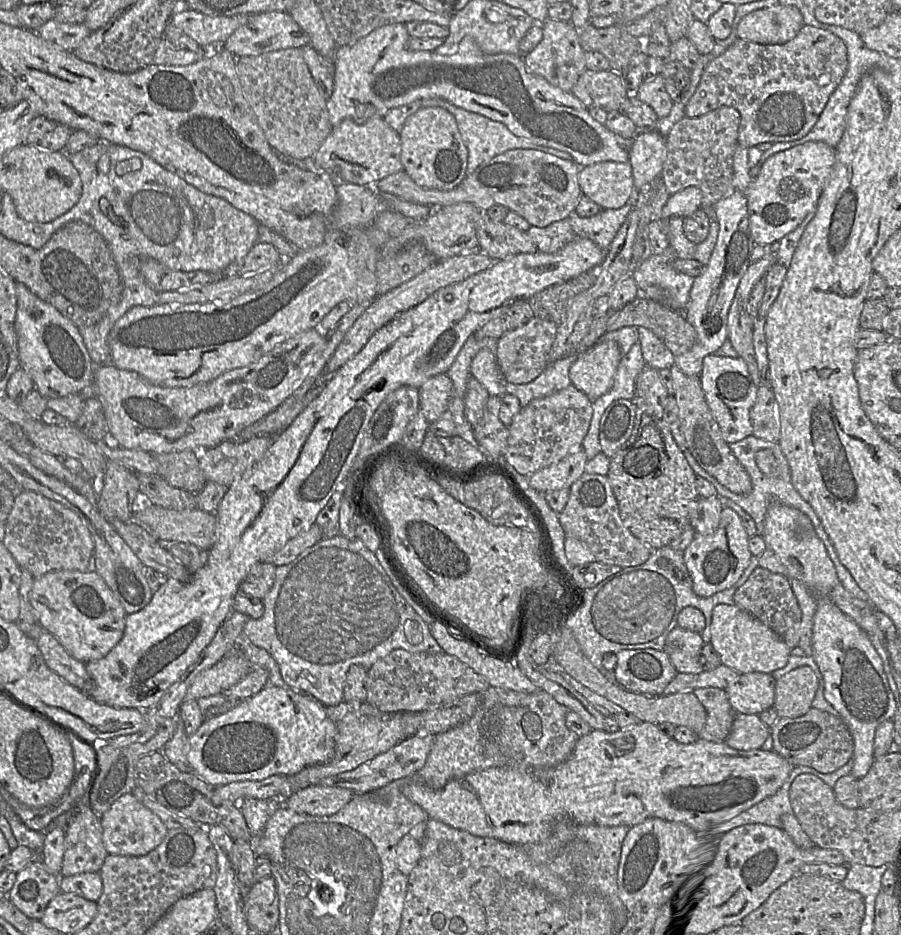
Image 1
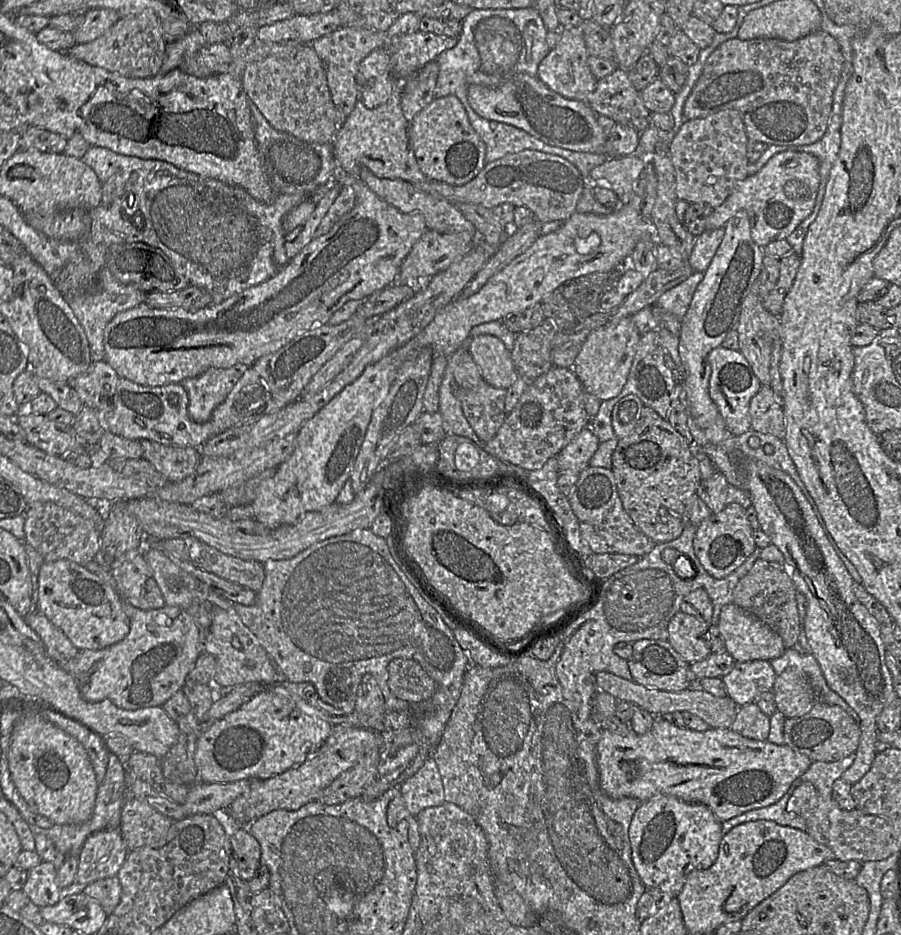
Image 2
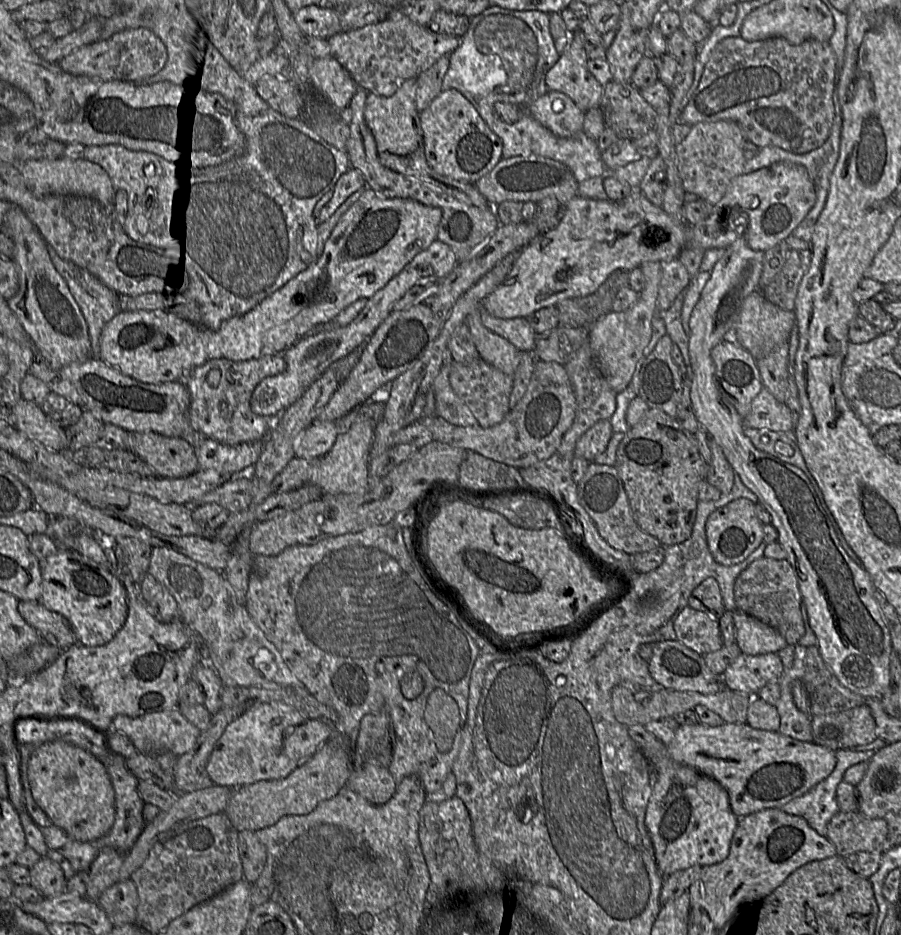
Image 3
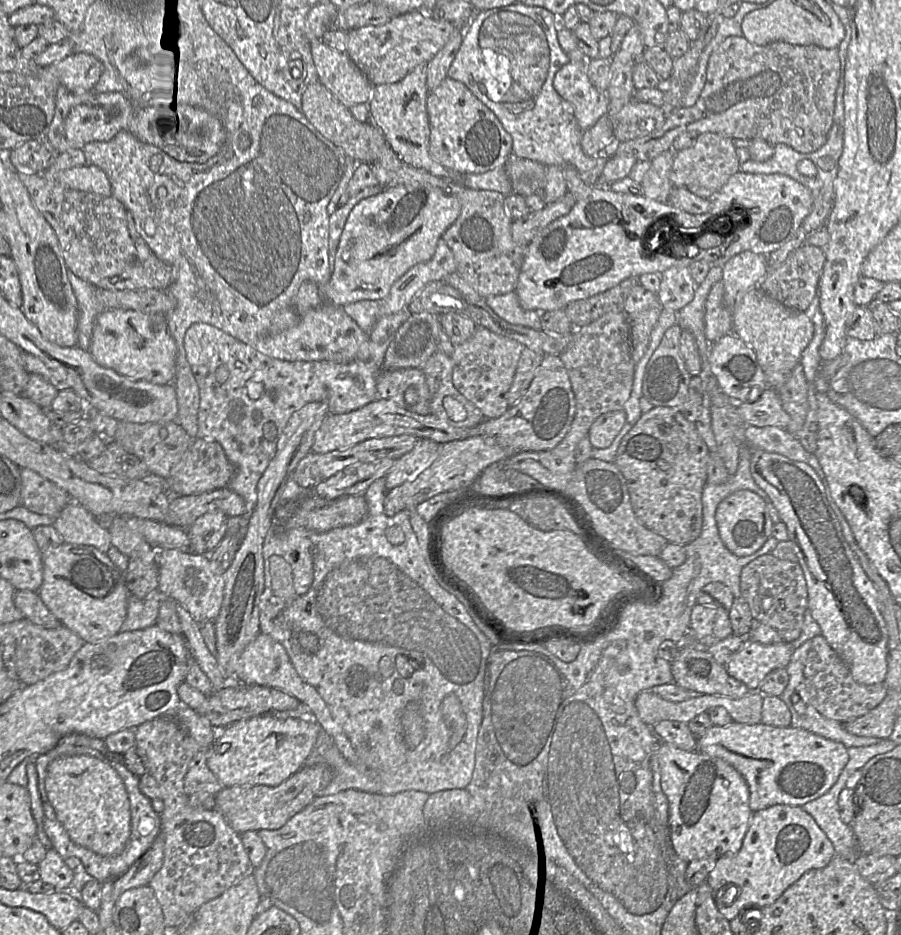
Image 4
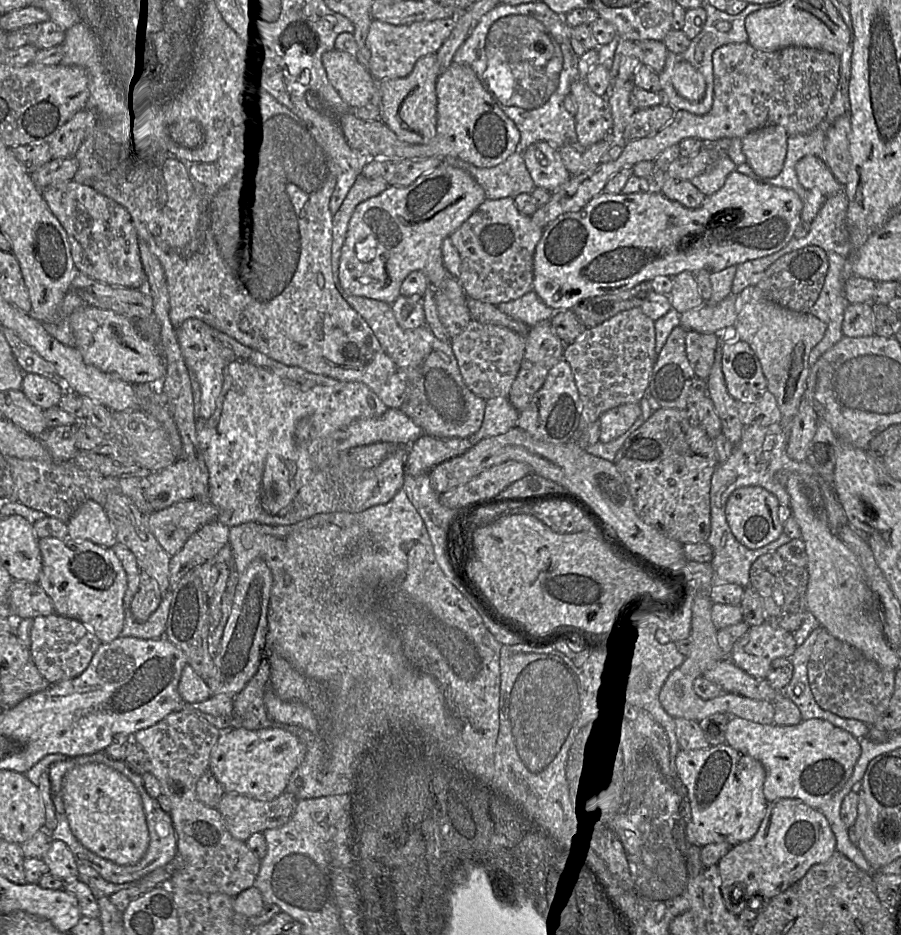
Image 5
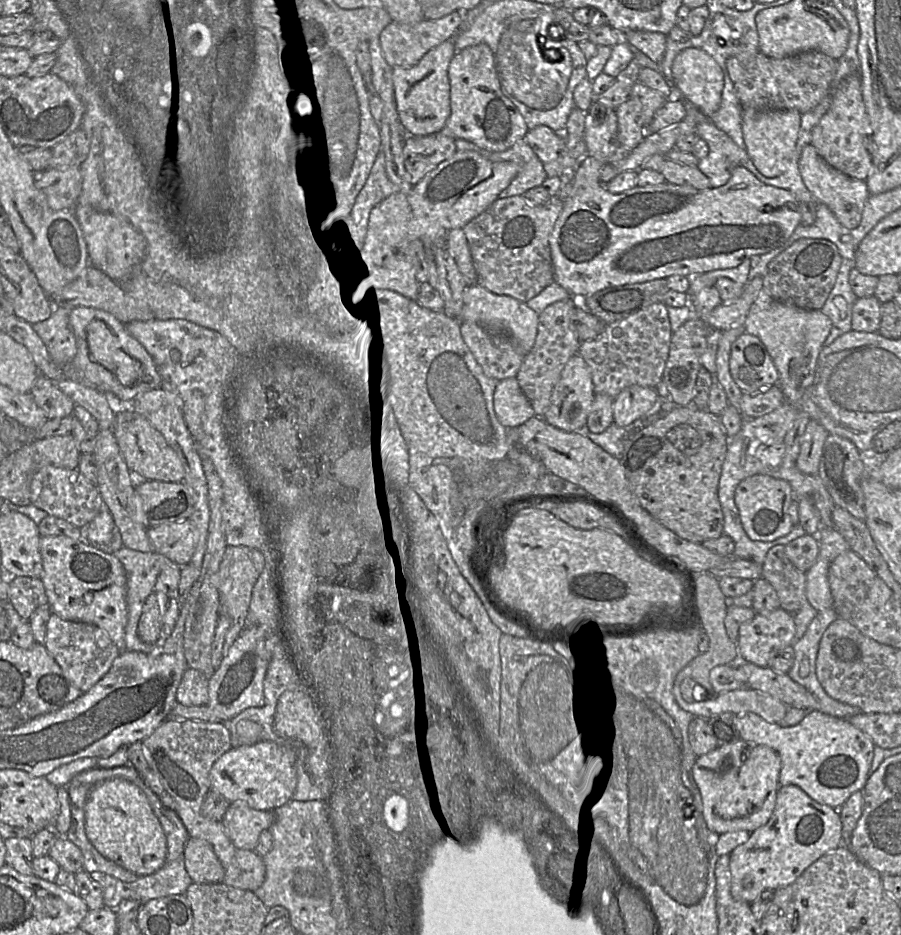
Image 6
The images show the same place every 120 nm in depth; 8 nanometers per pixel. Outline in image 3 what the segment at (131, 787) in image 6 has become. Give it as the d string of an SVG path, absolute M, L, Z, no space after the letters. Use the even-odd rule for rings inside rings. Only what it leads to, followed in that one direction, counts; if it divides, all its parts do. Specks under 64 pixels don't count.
M48 741L31 749L27 777L32 796L52 823L70 837L90 842L112 828L116 809L115 793L105 767L85 750L63 741Z

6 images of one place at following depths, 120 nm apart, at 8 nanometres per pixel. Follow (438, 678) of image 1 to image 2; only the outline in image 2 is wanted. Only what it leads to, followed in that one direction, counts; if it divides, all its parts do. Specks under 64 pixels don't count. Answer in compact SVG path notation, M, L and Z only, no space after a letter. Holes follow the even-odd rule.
M395 658L388 665L388 686L398 699L409 703L421 703L432 698L435 681L414 660Z

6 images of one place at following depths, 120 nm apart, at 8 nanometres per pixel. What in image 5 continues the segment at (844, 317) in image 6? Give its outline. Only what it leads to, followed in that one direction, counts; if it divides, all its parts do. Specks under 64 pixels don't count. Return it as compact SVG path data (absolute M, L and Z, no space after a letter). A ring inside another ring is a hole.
M831 251L828 252L828 261L829 267L824 285L817 301L809 311L827 326L824 337L810 352L809 365L811 367L844 336L842 323L845 310L850 304L845 297L847 258Z

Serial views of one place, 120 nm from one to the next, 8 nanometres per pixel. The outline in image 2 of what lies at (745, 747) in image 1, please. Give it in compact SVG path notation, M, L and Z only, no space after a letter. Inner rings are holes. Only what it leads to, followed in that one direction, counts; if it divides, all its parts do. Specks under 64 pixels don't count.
M756 702L748 703L740 706L729 728L746 738L765 741L770 730L770 717L759 709Z

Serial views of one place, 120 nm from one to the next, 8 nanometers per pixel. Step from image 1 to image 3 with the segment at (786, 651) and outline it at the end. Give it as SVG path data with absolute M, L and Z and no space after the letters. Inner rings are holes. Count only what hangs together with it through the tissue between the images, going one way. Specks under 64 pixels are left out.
M738 609L733 611L733 623L735 643L741 653L777 653L787 645L785 639L774 628Z

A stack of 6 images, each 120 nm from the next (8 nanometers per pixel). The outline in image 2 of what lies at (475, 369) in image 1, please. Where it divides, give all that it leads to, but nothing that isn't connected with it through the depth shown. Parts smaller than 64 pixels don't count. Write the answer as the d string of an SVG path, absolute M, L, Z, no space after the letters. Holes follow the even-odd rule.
M487 334L474 337L469 352L489 385L507 390L518 380L511 350L499 338Z

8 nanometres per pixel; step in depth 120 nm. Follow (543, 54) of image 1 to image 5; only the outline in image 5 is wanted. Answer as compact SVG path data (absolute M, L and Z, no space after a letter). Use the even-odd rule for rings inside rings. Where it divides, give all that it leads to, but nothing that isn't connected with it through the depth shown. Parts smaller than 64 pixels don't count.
M577 78L571 83L570 94L577 104L574 118L578 146L585 149L612 130L612 113L607 98L595 94L584 79Z

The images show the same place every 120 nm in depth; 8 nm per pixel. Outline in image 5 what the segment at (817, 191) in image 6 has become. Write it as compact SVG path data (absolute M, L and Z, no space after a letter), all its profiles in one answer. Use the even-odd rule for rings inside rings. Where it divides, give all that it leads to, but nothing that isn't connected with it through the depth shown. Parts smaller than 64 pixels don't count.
M808 155L801 158L796 164L796 174L804 188L817 188L826 197L843 191L843 186L836 180L824 161L816 156Z

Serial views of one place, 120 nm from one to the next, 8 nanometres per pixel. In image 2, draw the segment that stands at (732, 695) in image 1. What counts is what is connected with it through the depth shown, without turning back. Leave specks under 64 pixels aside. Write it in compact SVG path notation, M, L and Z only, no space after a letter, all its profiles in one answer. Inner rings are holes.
M751 660L735 662L722 681L727 695L740 707L772 690L776 676L770 661Z

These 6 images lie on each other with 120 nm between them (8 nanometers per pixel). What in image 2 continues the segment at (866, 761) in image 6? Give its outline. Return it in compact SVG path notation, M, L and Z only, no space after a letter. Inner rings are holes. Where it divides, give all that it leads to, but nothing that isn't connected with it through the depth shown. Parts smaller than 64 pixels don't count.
M657 717L651 729L644 734L621 735L603 730L596 747L596 763L600 787L613 799L631 797L644 802L659 795L674 796L684 802L707 806L723 822L777 802L812 761L786 744L749 739L730 728L709 728L700 732L677 727Z

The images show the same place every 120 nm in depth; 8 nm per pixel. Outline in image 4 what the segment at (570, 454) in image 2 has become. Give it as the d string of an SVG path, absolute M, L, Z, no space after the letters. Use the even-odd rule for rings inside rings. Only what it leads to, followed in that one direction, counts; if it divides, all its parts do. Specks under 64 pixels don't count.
M623 409L599 416L591 425L587 435L593 448L608 448L625 424L626 413Z

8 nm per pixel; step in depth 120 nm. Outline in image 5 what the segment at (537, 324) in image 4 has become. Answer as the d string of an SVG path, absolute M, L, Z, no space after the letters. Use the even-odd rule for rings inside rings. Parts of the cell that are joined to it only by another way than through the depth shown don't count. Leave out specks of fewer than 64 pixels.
M534 291L526 293L525 295L523 295L518 299L506 303L501 303L497 305L497 307L502 313L508 315L512 319L515 319L517 321L526 324L530 328L535 326L541 321L551 320L552 316L557 312L565 311L565 310L554 310L550 308L538 297L538 295Z

